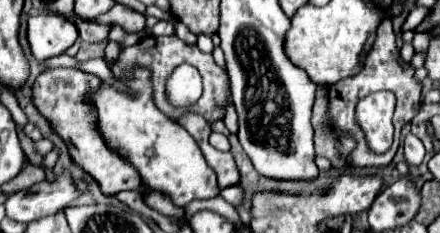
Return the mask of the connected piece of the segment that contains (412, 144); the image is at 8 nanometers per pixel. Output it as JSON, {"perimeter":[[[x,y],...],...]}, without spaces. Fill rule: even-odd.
{"perimeter":[[[412,132],[404,138],[404,156],[410,164],[420,164],[424,158],[424,146]]]}

